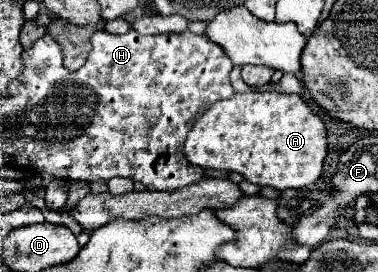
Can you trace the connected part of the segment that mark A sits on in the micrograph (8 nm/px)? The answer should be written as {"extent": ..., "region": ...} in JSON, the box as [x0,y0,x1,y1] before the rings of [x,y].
{"extent":[184,93,328,191],"region":[[[236,93],[226,101],[212,105],[188,131],[184,153],[192,165],[204,169],[222,169],[244,175],[250,183],[268,185],[278,191],[284,189],[308,189],[312,187],[320,173],[324,159],[328,155],[328,131],[324,121],[302,101],[300,95],[288,93]]]}

